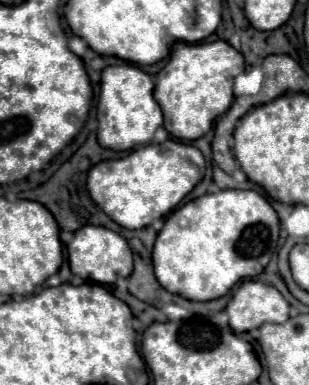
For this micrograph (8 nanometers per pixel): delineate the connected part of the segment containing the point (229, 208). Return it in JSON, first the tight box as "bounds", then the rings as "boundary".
{"bounds":[152,190,280,300],"boundary":[[[220,190],[180,206],[158,232],[152,252],[156,280],[188,300],[216,300],[242,278],[258,276],[278,246],[280,220],[274,208],[254,190]]]}

